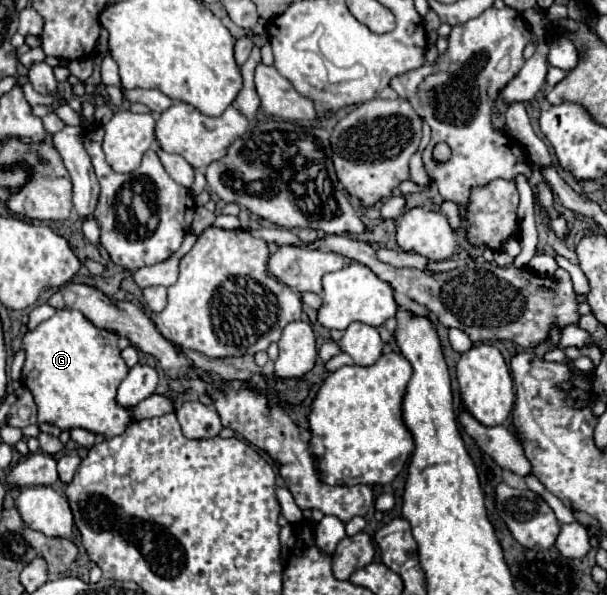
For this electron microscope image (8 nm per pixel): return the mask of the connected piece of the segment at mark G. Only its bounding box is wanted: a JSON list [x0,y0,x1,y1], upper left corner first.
[21,310,133,440]

